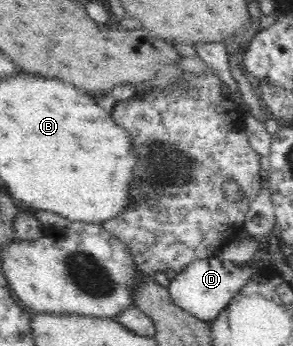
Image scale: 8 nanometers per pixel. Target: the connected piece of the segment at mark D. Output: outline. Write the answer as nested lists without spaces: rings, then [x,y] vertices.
[[[215,255],[186,265],[176,273],[167,288],[172,300],[180,309],[211,324],[219,317],[219,313],[225,312],[230,307],[231,301],[251,281],[253,273],[255,273],[255,267],[250,263],[237,263]]]

